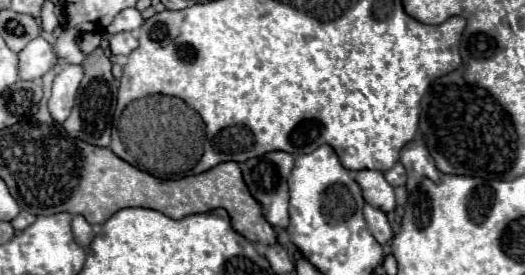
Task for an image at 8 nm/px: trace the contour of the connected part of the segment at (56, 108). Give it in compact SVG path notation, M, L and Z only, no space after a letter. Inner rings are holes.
M66 65L60 69L52 83L52 95L48 99L48 111L56 123L64 123L74 107L78 85L82 79L80 65Z

